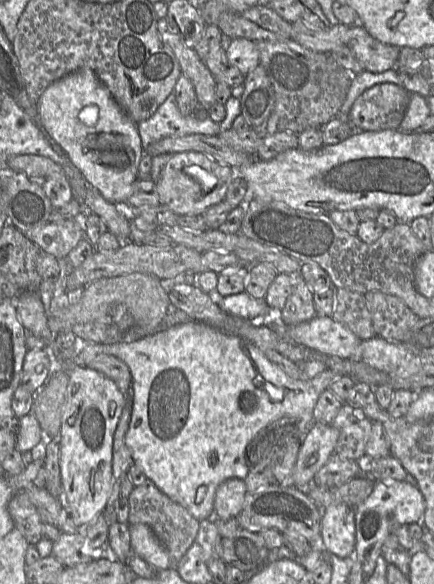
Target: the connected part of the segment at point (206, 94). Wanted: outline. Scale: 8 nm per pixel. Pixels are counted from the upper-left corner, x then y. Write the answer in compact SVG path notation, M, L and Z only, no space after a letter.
M159 18L157 30L162 42L168 46L176 56L181 74L192 82L199 104L209 110L217 103L215 88L216 81L213 74L205 66L204 61L193 48L185 46L178 35L174 34L165 18Z

